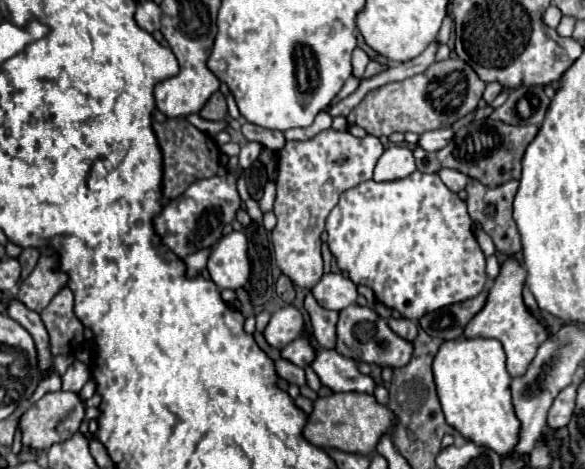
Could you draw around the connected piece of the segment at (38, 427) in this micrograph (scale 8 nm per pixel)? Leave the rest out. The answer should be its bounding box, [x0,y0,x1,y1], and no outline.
[19,390,85,450]

